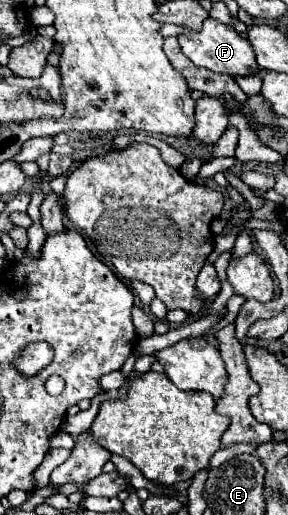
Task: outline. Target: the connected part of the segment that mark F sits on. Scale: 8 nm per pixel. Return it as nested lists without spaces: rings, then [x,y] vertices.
[[[205,19],[203,23],[203,31],[187,31],[183,35],[179,35],[179,45],[183,49],[183,53],[199,67],[205,67],[213,73],[223,73],[223,75],[231,75],[231,77],[247,77],[247,75],[257,75],[259,73],[259,65],[255,61],[255,53],[251,43],[241,37],[237,31],[233,31],[231,27],[215,21],[215,19]]]

